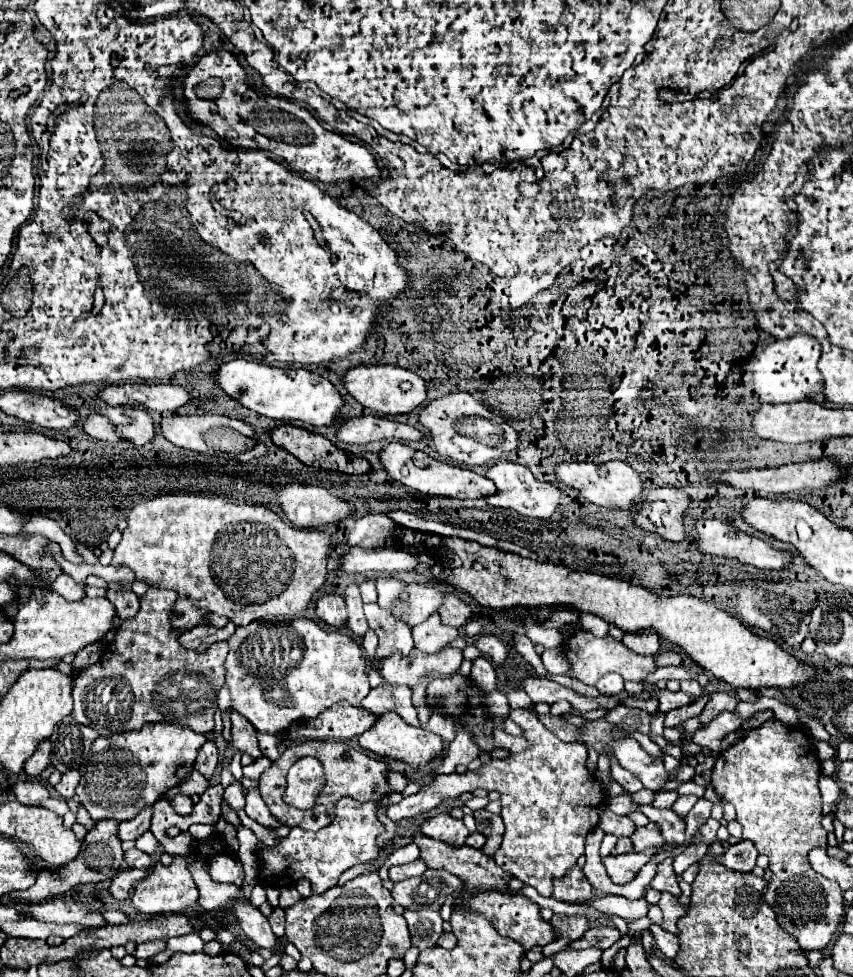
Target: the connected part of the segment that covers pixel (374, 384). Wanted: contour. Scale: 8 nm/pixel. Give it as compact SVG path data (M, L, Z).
M355 366L345 376L345 388L357 402L386 416L409 414L419 408L427 396L425 380L399 366Z

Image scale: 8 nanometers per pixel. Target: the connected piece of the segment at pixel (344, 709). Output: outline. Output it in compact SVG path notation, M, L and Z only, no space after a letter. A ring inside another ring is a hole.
M333 704L333 708L327 708L325 712L321 712L321 716L317 716L313 720L305 720L299 726L301 726L303 738L349 740L349 738L365 732L375 722L375 718L377 718L375 714L371 714L363 708L357 708L351 704Z

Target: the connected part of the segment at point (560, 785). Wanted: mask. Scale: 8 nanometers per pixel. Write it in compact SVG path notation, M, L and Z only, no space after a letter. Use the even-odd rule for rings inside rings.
M515 708L509 718L525 730L525 738L531 744L523 754L511 754L507 760L491 760L465 774L437 776L431 786L403 798L399 804L383 806L379 802L377 812L385 812L387 818L397 822L439 806L443 798L455 798L475 788L497 790L501 794L505 834L493 860L511 876L533 886L541 896L551 896L553 880L563 878L577 864L577 858L583 854L585 834L597 826L597 814L605 806L603 786L585 768L587 748L581 742L567 744L559 740L545 728L533 708Z

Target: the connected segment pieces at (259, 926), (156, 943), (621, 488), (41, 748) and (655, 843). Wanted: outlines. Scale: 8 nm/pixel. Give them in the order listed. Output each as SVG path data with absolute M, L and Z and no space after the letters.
M241 902L231 906L231 912L235 914L237 922L241 924L243 932L259 946L271 950L271 954L283 956L283 948L277 946L277 936L273 934L267 918L259 912L259 908L251 906L249 902Z
M151 940L151 942L143 942L143 944L137 944L137 950L135 950L135 956L137 958L153 958L155 954L163 952L165 950L165 940Z
M621 460L603 462L603 464L595 464L595 462L561 462L557 466L557 476L567 486L581 490L581 494L587 502L593 502L593 504L605 506L605 508L631 510L637 504L637 500L643 492L643 482L641 482L641 476L637 474L637 470L631 464L621 462Z
M43 740L39 746L37 746L37 752L25 762L25 774L29 778L37 778L47 766L49 766L49 754L51 754L51 744L49 740Z
M655 822L635 828L635 832L631 834L631 840L633 840L635 852L647 850L647 848L661 848L665 844L665 840L661 836L661 828Z

